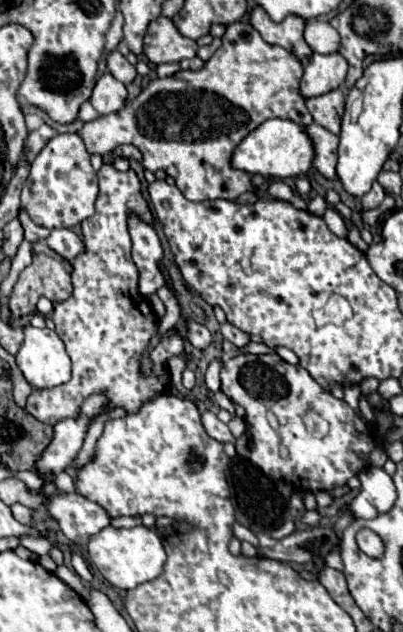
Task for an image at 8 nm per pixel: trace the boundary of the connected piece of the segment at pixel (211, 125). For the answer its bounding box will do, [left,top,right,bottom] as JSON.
[80,21,312,201]

